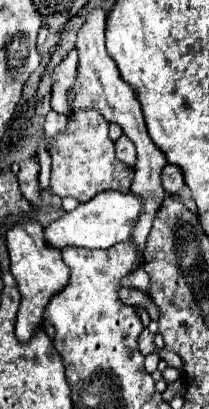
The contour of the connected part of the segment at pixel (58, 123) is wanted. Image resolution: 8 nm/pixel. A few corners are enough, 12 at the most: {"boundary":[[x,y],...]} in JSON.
{"boundary":[[51,110],[45,118],[45,142],[67,130],[69,116]]}

